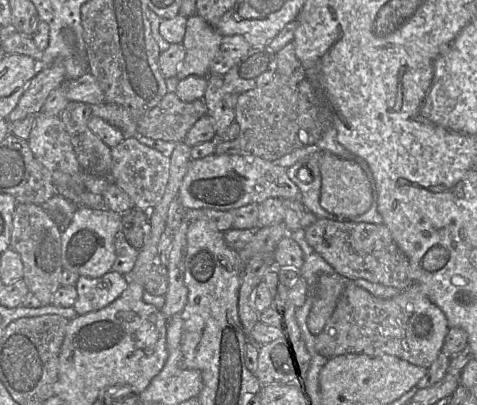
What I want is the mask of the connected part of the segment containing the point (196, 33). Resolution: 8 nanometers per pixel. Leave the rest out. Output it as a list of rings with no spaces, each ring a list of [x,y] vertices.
[[[197,14],[187,17],[182,44],[185,58],[178,65],[176,77],[208,76],[209,66],[219,51],[223,35]]]

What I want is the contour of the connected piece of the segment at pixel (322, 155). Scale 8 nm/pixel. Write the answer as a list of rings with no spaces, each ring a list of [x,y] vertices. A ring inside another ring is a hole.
[[[317,144],[298,148],[275,162],[289,168],[302,159],[313,159],[317,161],[321,174],[320,204],[338,220],[346,220],[365,213],[372,203],[372,187],[367,174],[355,161],[339,158],[319,148]]]

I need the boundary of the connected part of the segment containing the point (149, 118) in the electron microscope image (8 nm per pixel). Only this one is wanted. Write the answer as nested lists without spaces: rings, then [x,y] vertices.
[[[166,93],[159,104],[136,123],[136,134],[178,143],[207,112],[203,99],[184,102],[175,93]]]

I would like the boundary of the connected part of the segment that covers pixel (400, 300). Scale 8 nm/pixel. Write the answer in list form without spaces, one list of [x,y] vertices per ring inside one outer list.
[[[349,281],[335,311],[316,338],[316,351],[328,358],[348,352],[373,356],[388,354],[429,368],[441,353],[448,330],[444,312],[430,300],[418,283],[413,283],[396,297],[383,299]]]

